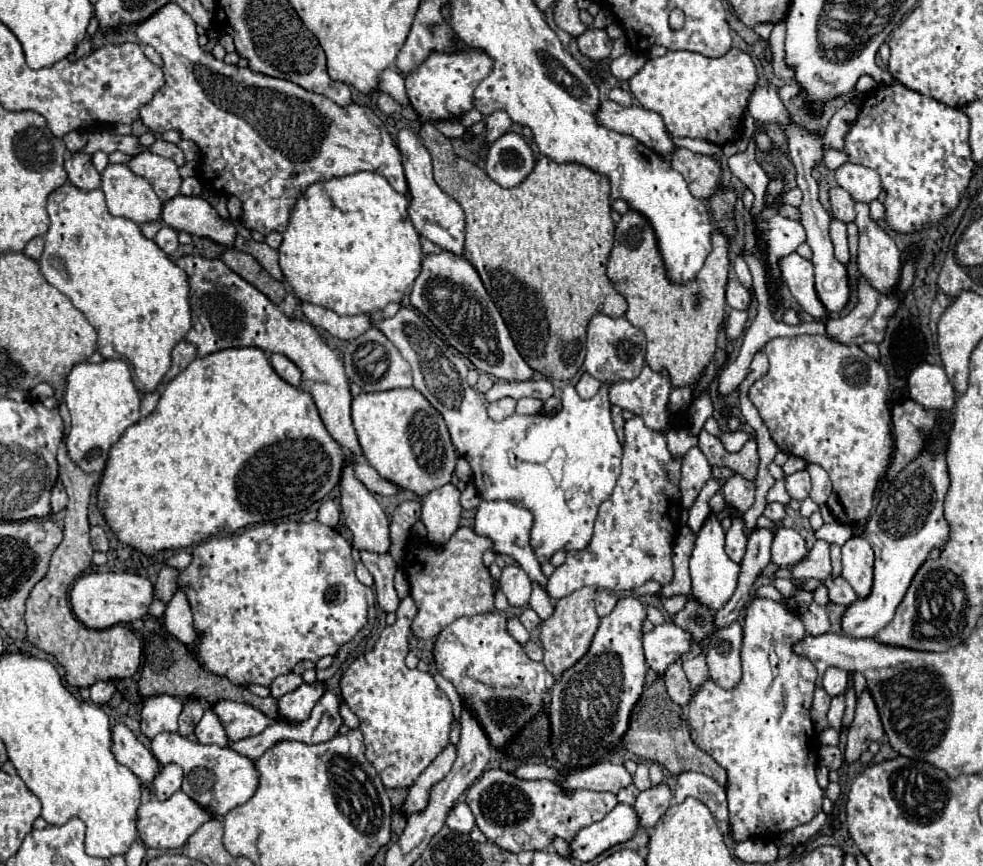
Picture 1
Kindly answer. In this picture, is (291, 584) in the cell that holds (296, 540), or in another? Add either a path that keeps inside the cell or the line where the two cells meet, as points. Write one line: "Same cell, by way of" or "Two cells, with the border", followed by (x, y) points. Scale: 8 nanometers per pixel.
Same cell, by way of (298, 564)

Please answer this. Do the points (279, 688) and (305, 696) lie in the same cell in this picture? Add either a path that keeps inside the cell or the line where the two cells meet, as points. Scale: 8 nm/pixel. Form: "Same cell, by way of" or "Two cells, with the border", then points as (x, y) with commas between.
Two cells, with the border (279, 700), (281, 699), (281, 696), (285, 696), (285, 694), (290, 694), (291, 692), (298, 690), (299, 686), (302, 686), (304, 683)

